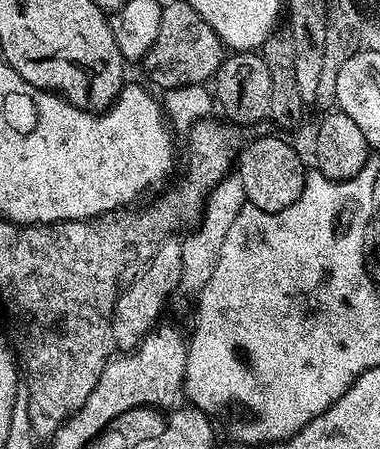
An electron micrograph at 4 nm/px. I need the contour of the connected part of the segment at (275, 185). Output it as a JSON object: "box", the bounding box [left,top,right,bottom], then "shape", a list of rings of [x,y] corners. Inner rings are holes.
{"box":[236,138,307,212],"shape":[[[254,138],[236,154],[236,174],[244,184],[246,201],[264,212],[280,212],[288,204],[296,204],[304,192],[307,173],[301,156],[282,138]]]}

